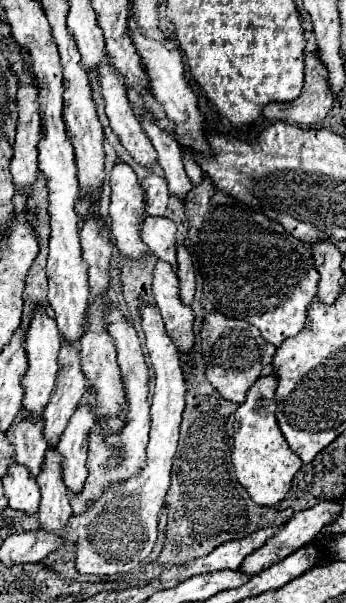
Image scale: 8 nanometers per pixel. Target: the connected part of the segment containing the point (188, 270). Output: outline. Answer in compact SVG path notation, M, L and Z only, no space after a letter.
M181 244L177 248L177 276L179 276L179 284L181 284L181 300L185 304L193 302L193 294L195 294L195 272L193 272L193 260L189 256L189 248L185 244Z

